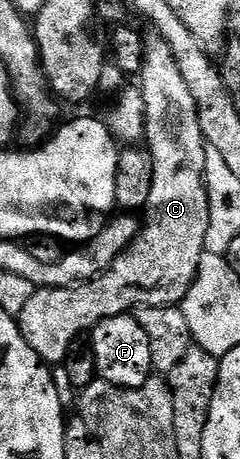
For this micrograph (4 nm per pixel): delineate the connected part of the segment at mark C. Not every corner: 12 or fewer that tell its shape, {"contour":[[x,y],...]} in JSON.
{"contour":[[173,48],[137,88],[153,189],[100,278],[36,289],[19,331],[48,364],[101,320],[179,306],[207,249],[209,147]]}

